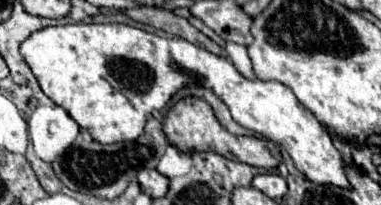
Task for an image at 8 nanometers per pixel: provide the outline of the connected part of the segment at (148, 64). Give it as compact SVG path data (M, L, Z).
M70 23L32 33L22 43L20 53L42 91L56 105L64 107L98 143L106 145L136 139L142 135L148 115L154 109L162 109L186 83L196 83L212 89L226 103L236 123L284 147L296 169L312 183L350 189L346 167L352 167L352 163L342 157L318 119L288 87L276 81L248 81L232 61L212 55L186 39L164 39L156 33L118 23Z

